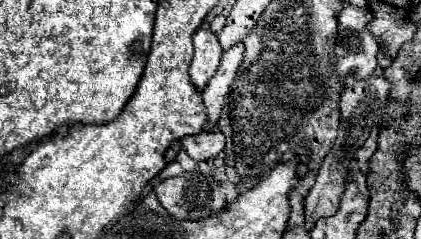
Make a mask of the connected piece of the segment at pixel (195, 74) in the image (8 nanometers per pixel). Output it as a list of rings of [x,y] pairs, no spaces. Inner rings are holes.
[[[199,28],[193,34],[193,46],[195,46],[195,56],[189,66],[189,74],[193,84],[203,90],[205,84],[211,80],[211,76],[217,72],[219,60],[221,60],[221,46],[217,36],[209,28]]]

